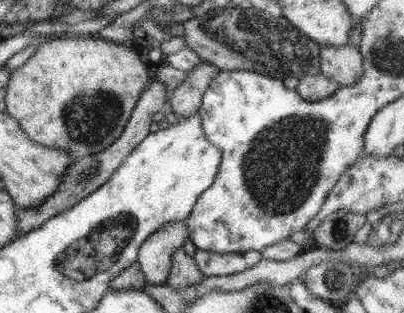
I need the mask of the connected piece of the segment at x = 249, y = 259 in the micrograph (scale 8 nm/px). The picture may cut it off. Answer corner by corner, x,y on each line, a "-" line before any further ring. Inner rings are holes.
197,249
195,255
196,265
204,276
225,276
243,272
262,259
260,251
237,251
230,253
211,252

